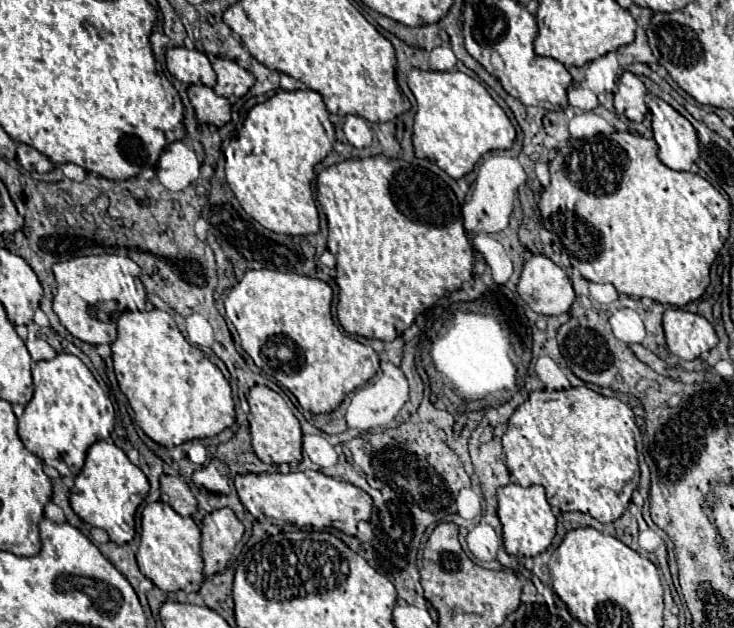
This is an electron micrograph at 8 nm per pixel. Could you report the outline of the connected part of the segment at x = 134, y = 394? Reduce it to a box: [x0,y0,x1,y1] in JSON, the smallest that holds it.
[112,308,234,448]

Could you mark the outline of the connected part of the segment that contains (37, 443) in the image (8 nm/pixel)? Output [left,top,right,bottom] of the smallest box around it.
[18,354,114,476]

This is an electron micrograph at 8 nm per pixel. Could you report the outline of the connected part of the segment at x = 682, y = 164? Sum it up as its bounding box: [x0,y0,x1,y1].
[646,94,700,170]

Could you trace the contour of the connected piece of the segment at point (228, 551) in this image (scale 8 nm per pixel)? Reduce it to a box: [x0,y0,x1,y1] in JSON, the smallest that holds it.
[202,508,244,574]

